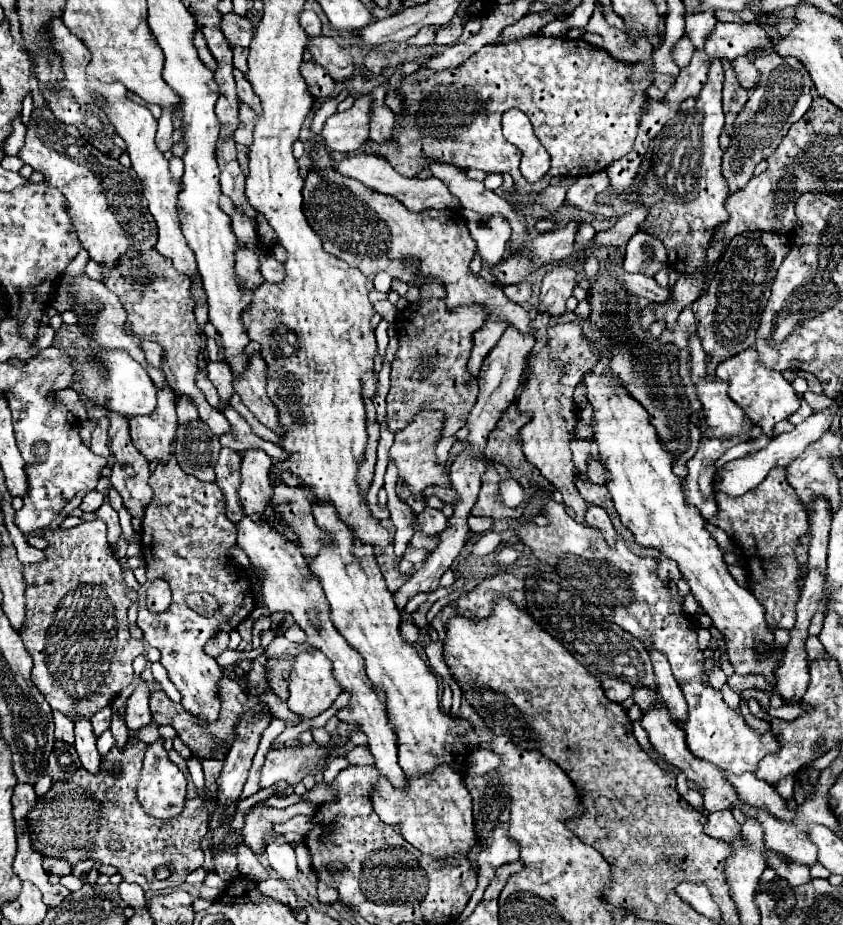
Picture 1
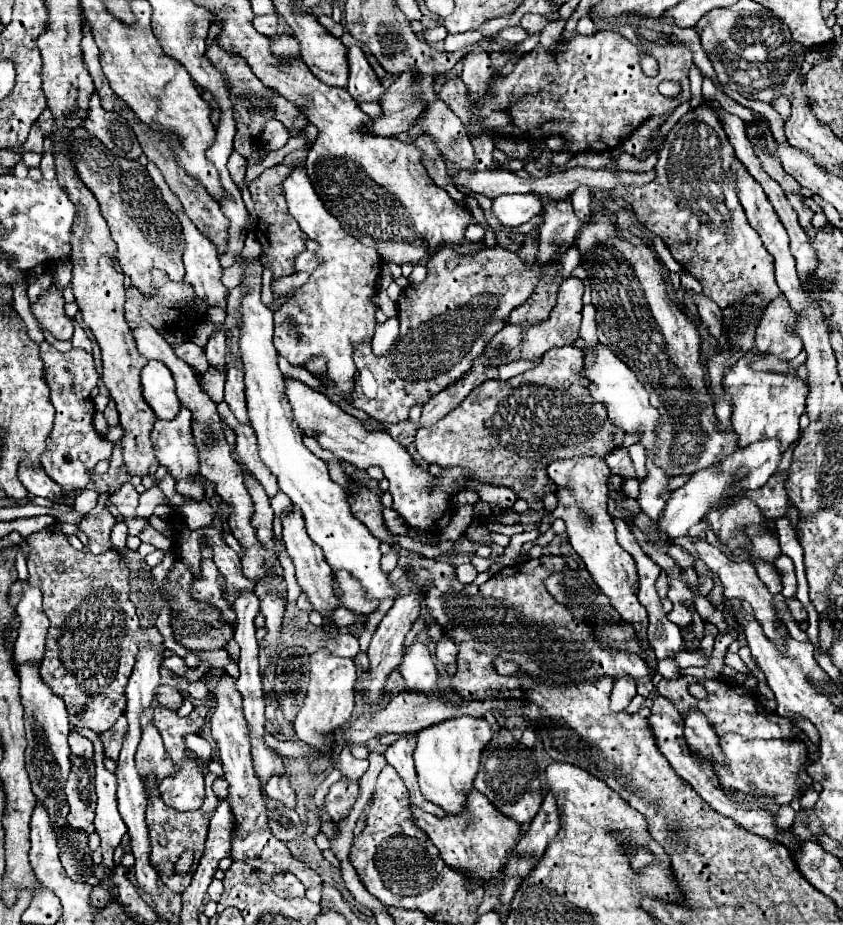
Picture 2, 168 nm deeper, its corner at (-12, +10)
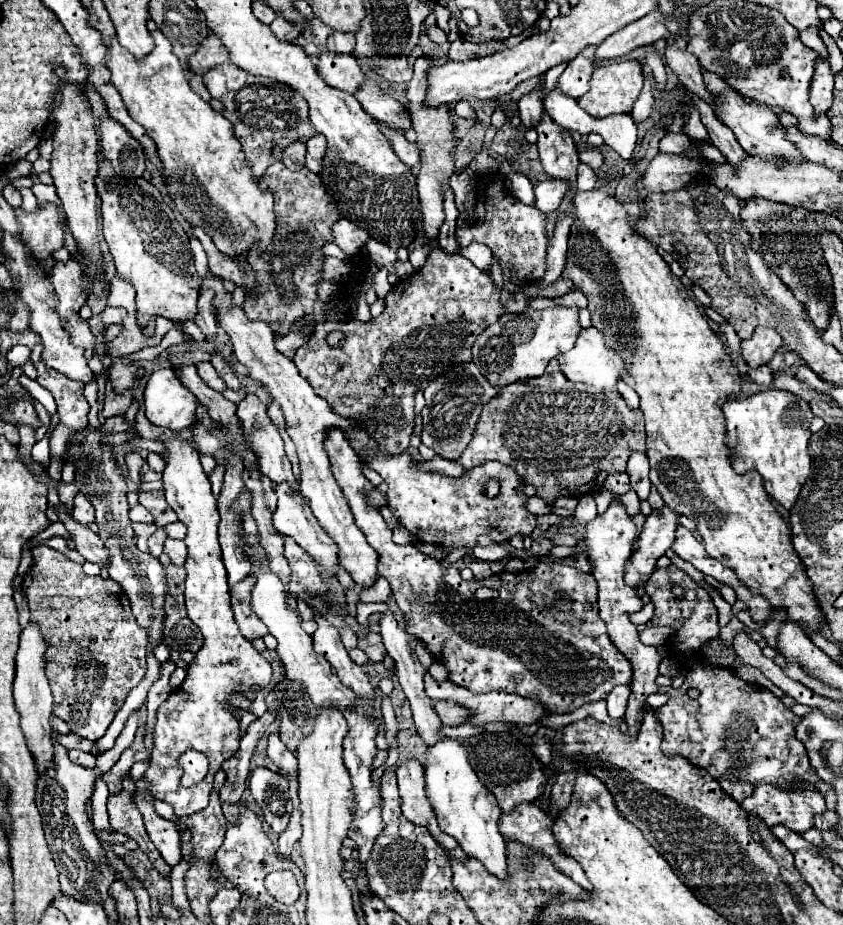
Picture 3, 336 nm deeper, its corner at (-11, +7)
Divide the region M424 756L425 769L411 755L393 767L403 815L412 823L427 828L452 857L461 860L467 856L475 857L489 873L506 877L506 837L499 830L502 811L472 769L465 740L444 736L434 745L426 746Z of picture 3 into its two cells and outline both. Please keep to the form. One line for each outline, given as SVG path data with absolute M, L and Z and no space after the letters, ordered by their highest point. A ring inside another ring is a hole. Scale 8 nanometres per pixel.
M446 737L425 750L426 800L437 816L441 832L452 836L468 856L483 863L489 873L506 877L506 837L499 830L502 811L493 794L481 784L469 762L469 746L465 740Z
M409 755L403 763L393 767L398 783L400 807L403 815L414 824L423 825L429 830L435 841L444 849L448 849L452 857L464 860L468 856L463 848L438 827L437 816L426 800L424 767L418 759Z

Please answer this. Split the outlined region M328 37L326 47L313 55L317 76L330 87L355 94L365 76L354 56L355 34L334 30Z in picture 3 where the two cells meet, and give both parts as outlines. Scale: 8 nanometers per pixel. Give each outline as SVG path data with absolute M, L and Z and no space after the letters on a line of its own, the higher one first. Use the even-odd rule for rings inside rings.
M334 30L328 37L326 45L328 50L354 54L356 42L354 33Z
M327 46L318 51L313 55L317 76L330 87L355 94L365 76L359 59L354 54L328 50Z

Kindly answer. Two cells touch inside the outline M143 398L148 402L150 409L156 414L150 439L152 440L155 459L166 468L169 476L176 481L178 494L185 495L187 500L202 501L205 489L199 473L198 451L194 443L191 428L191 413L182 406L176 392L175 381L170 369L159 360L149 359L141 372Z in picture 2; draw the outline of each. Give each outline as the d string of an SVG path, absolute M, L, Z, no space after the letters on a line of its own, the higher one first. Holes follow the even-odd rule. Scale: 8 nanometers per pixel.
M149 359L141 372L143 398L157 419L172 420L181 410L182 403L176 392L170 369L159 360Z
M185 406L181 407L178 414L172 420L157 419L154 422L152 432L150 434L155 459L166 468L169 476L176 481L176 489L178 494L185 495L187 500L202 501L205 497L205 489L199 473L198 451L194 443L193 430L191 428L191 413Z

